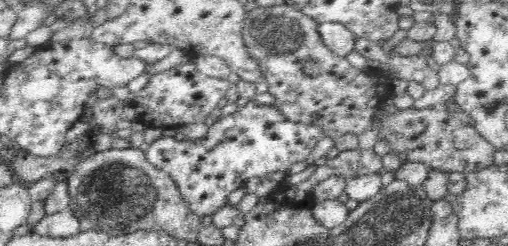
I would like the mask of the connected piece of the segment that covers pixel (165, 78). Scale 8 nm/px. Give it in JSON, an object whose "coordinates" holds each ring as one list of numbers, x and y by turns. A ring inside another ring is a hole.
{"coordinates":[[193,62,178,65,152,76,142,90,135,93,132,105,137,111,137,118,146,128,178,127,192,122,210,123,210,112,226,96,231,87,228,79,204,76]]}

